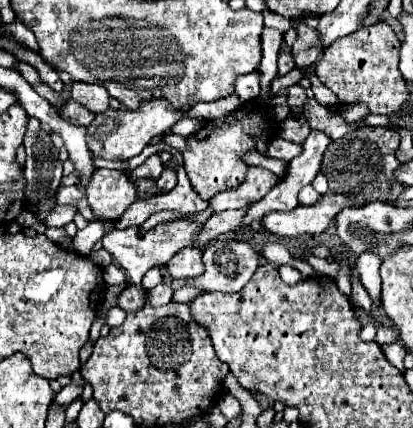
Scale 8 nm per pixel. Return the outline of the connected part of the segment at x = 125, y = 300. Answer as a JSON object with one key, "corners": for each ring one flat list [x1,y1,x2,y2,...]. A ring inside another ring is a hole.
{"corners":[[128,286,120,296,118,296,118,306,126,312,132,312,132,310,140,310,148,304,148,298,146,298,146,290,142,286]]}

